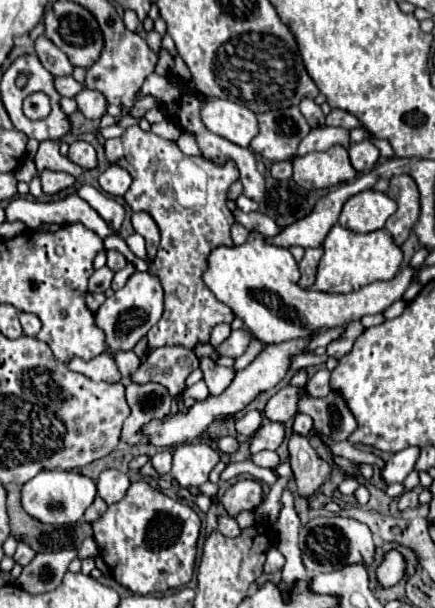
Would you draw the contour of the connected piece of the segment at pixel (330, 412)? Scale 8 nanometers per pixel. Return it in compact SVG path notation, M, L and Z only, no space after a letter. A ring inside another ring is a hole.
M302 393L298 399L298 413L306 413L314 419L312 433L320 431L336 441L348 439L348 435L356 429L356 419L342 397L316 399L308 393Z

